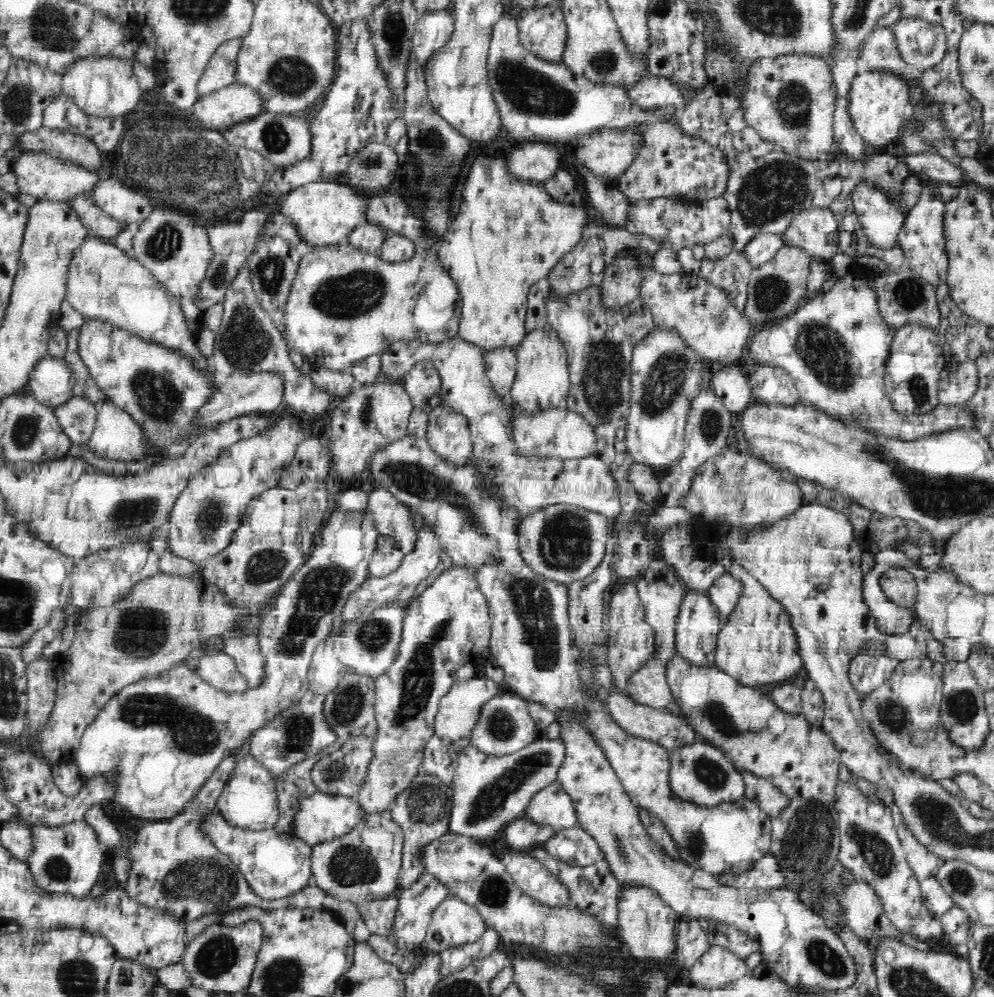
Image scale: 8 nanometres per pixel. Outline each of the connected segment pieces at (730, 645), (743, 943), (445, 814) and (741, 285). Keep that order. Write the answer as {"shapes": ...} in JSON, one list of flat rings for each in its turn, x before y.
{"shapes":[[[723,547,716,549,716,556,721,556,725,573,729,573,740,585,738,604,729,613,718,633,715,665,728,675,738,679,742,685,760,687,772,682,781,682,795,676,802,670,803,662,798,653,799,636,792,623,792,613,784,604,773,598,765,588,744,567,729,558]],[[704,917,698,918,698,921,708,933,711,946,723,946,744,961,759,950,759,943,734,925]],[[423,770,413,778,410,788,406,788,391,805,390,817,398,823,403,831,403,856,397,884,398,891,410,888,416,882,423,870,419,860,420,848,430,844,444,833,449,832,449,816,453,805,453,791,449,784,438,777,428,775]],[[733,250,721,259,704,257,700,262,699,276,714,286,724,289,732,304,743,312,747,302,747,286,753,266,741,251]]]}

